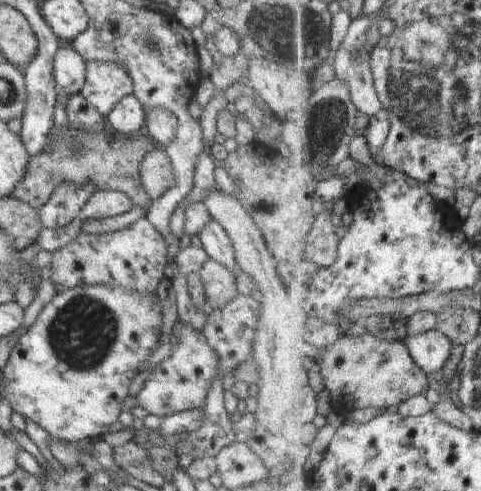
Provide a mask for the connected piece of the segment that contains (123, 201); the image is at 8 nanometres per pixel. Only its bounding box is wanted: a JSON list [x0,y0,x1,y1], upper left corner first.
[81,191,133,219]

